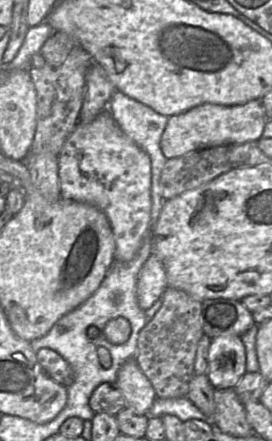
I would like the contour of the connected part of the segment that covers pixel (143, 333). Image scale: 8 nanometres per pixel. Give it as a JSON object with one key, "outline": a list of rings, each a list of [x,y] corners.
{"outline":[[[167,288],[161,298],[162,305],[139,332],[137,363],[152,384],[157,398],[187,396],[194,373],[198,343],[204,335],[199,302],[182,290]]]}

